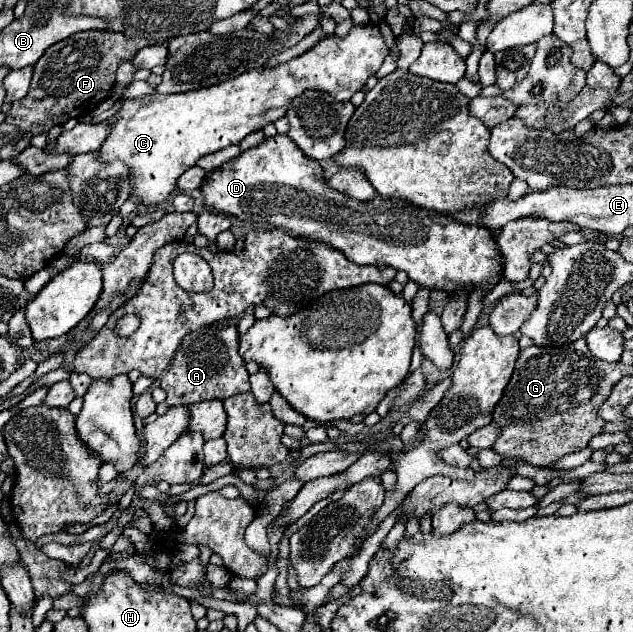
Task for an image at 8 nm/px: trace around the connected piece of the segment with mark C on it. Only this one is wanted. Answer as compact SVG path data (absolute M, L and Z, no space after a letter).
M376 25L352 27L348 37L326 37L304 55L272 69L252 69L226 83L188 93L156 93L124 99L116 113L118 119L110 125L108 137L98 149L98 161L126 163L130 177L134 177L130 197L138 199L142 205L160 205L168 199L172 189L176 189L182 171L194 167L202 155L240 143L248 133L286 115L290 99L308 87L334 93L338 101L350 101L350 97L366 85L368 77L380 69L386 55L388 47Z

